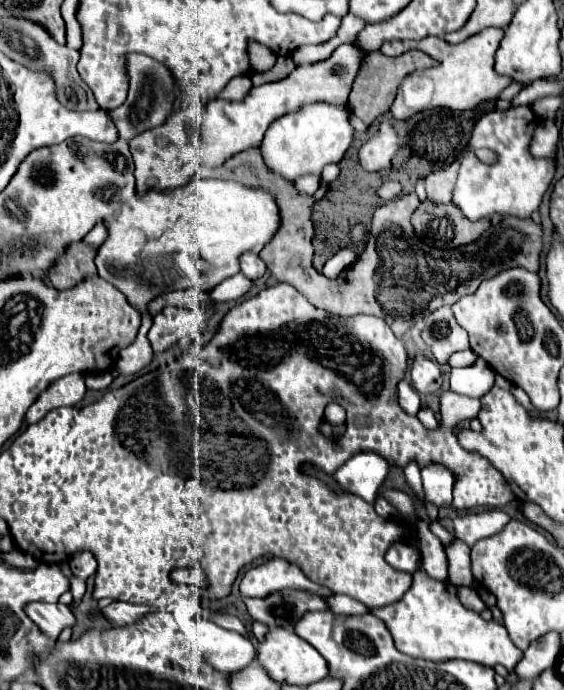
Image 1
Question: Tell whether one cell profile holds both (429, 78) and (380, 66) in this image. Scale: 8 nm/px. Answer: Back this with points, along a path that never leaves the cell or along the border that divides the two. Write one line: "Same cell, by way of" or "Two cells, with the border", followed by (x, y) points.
Two cells, with the border (432, 59), (437, 61), (437, 65), (434, 65), (432, 68), (423, 68), (408, 75), (398, 91)

